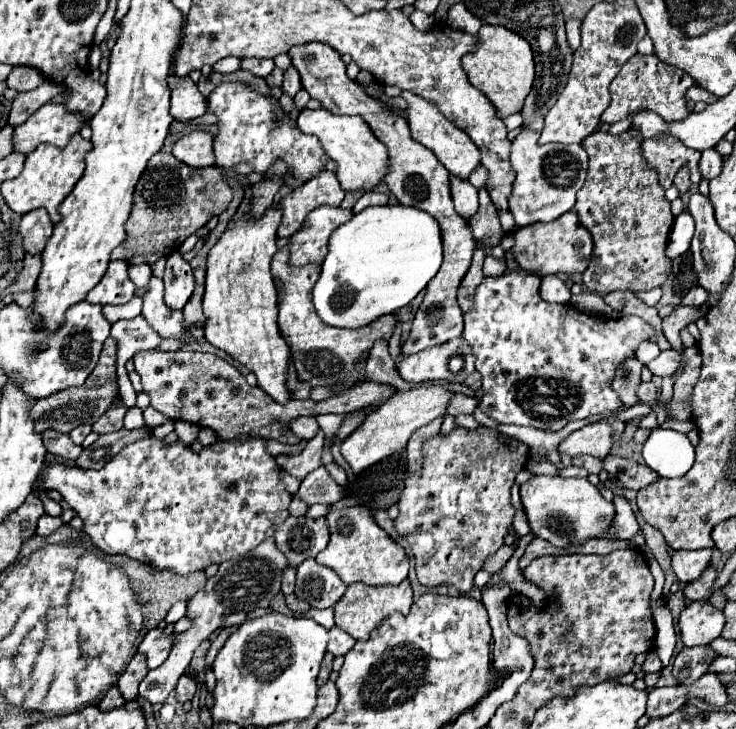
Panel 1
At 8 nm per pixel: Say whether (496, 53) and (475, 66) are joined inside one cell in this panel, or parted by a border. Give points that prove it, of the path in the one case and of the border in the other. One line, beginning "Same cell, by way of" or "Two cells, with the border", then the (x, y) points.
Same cell, by way of (486, 58)

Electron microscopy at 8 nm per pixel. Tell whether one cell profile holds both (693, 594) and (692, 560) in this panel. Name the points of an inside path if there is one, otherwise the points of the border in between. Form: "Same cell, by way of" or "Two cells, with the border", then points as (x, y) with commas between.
Two cells, with the border (682, 585), (690, 584), (691, 582), (697, 581), (702, 576), (702, 573), (705, 573), (705, 570), (709, 566), (711, 566)

